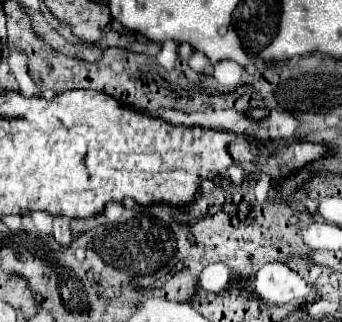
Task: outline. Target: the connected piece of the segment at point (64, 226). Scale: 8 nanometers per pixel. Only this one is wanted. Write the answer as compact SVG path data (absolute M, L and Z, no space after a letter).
M55 216L53 218L53 236L55 240L61 244L61 246L69 246L69 242L73 240L73 234L71 234L71 226L69 226L69 220L63 216Z

